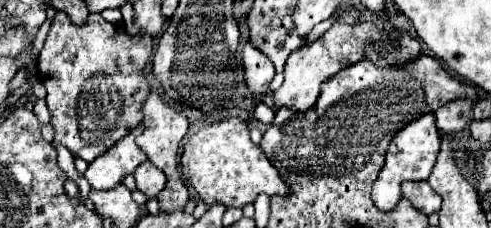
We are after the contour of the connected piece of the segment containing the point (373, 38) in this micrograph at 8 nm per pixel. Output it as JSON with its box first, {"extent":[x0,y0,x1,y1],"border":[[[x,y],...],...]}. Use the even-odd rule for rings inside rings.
{"extent":[274,22,422,112],"border":[[[360,22],[356,26],[334,24],[318,40],[314,40],[308,46],[302,46],[300,50],[292,52],[292,56],[288,56],[284,68],[284,84],[274,92],[276,106],[280,108],[286,104],[296,108],[298,112],[312,108],[318,100],[320,84],[358,60],[370,60],[380,68],[388,68],[388,66],[400,68],[404,64],[416,62],[420,56],[422,56],[420,40],[412,38],[412,34],[406,32],[404,28],[390,26],[390,30],[384,30],[382,24],[374,24],[374,22]]]}

